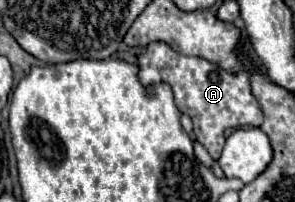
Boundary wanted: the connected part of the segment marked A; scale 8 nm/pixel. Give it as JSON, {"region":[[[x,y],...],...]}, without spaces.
{"region":[[[151,42],[145,48],[145,52],[139,56],[137,66],[139,66],[141,84],[145,86],[157,84],[157,82],[171,84],[179,112],[185,112],[191,116],[197,142],[201,142],[207,148],[213,160],[221,156],[223,132],[227,128],[261,126],[263,122],[263,112],[259,108],[259,102],[251,94],[247,68],[237,70],[237,72],[227,72],[219,68],[219,64],[213,64],[205,58],[183,56],[165,42]]]}

